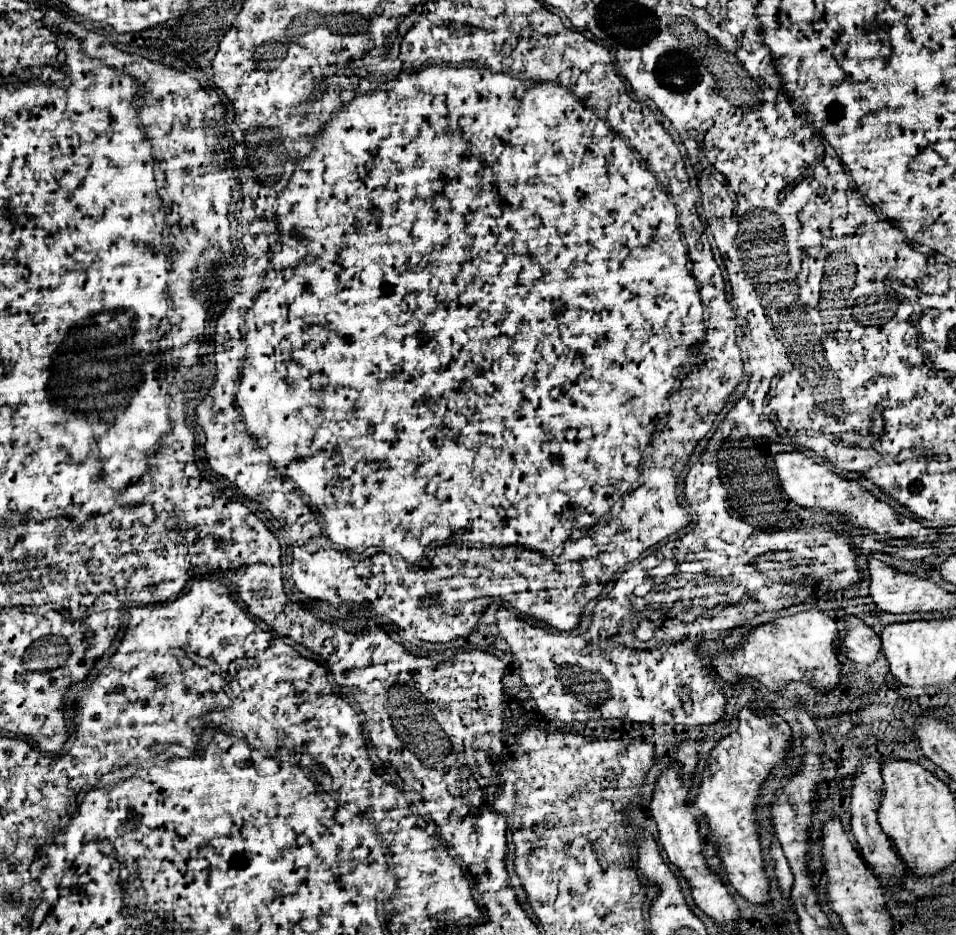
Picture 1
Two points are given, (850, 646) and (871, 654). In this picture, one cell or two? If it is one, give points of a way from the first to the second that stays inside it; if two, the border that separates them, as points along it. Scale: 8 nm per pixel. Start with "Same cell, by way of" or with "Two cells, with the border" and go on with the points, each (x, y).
Same cell, by way of (860, 650)

